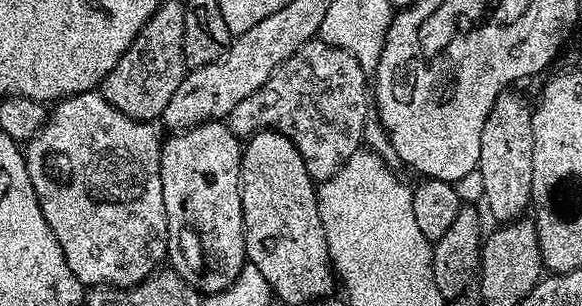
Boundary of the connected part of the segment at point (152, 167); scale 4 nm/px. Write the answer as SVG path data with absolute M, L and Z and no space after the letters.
M91 91L77 93L75 97L67 97L57 102L46 118L46 126L25 146L24 156L28 175L32 179L32 187L36 191L40 211L44 215L48 227L52 227L52 231L56 235L56 239L64 251L64 259L68 259L68 267L72 267L72 275L76 275L76 279L83 287L128 289L135 285L141 285L159 268L157 265L162 260L164 262L167 260L166 212L164 211L164 187L162 186L162 141L154 128L153 124L128 119L126 115L116 111L116 107L112 107L112 103L104 100L101 92Z

